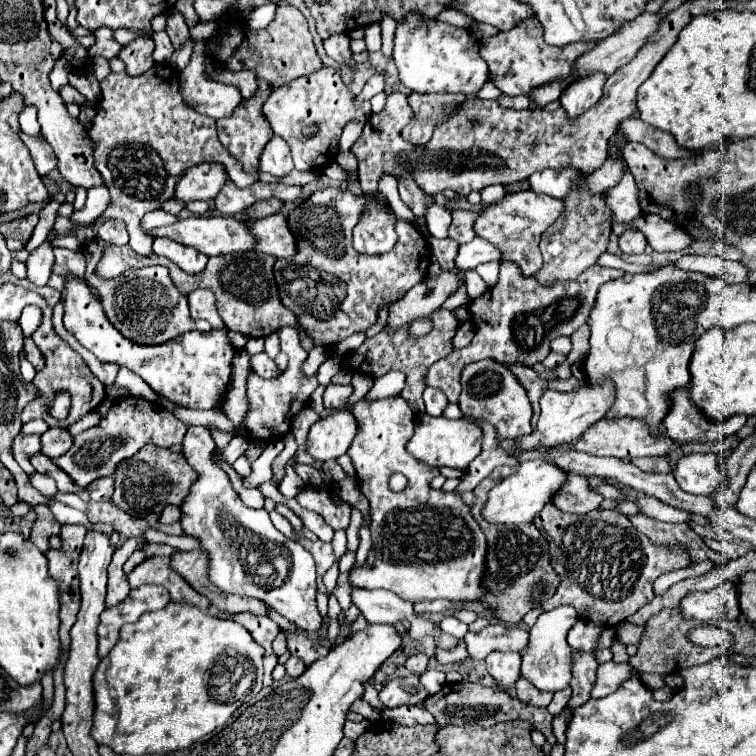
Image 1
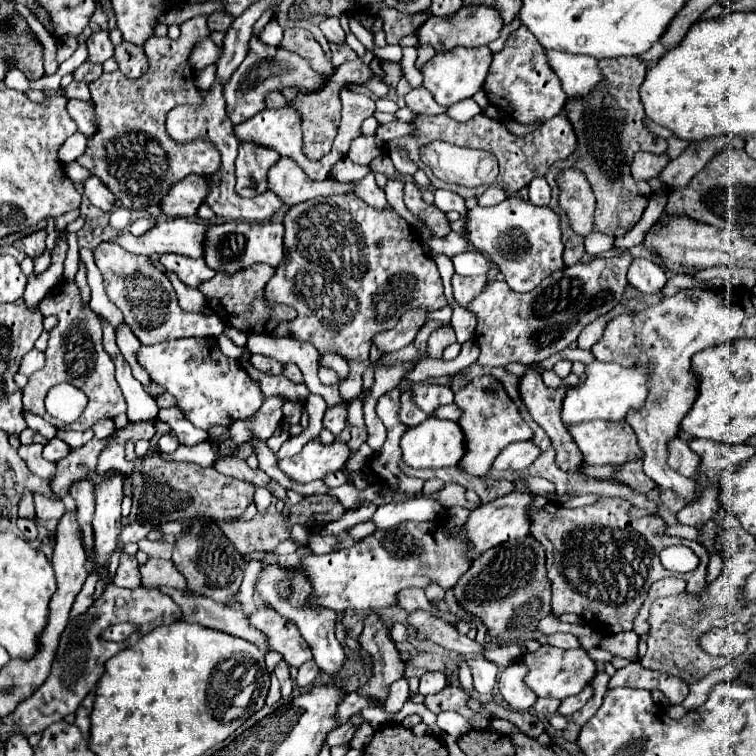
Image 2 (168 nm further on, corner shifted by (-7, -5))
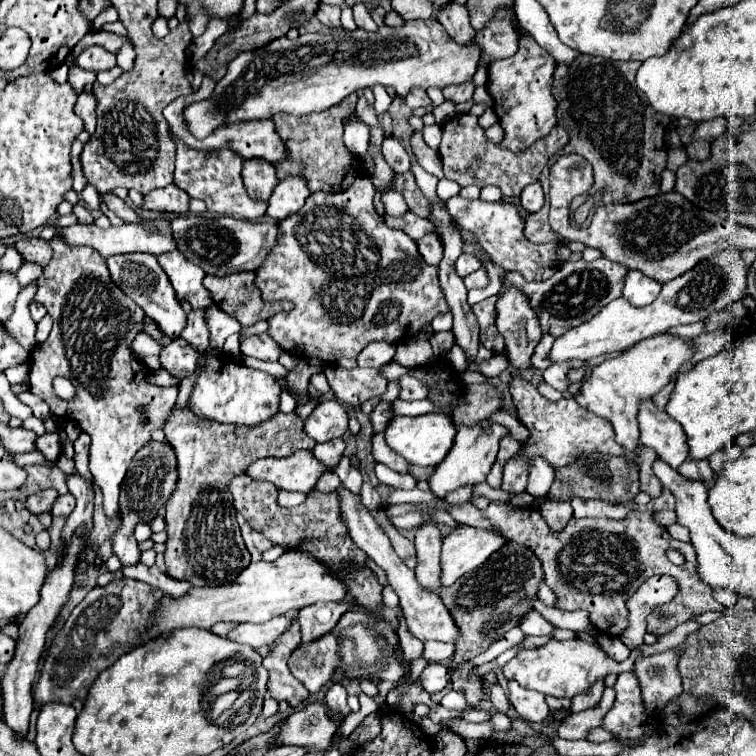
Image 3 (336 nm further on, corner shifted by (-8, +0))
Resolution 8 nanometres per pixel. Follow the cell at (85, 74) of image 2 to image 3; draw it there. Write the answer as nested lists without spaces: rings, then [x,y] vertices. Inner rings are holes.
[[[78,65],[70,67],[70,75],[68,75],[68,81],[72,83],[72,87],[80,93],[84,89],[86,83],[94,83],[96,81],[96,73],[92,71],[86,71],[86,69],[80,69]]]

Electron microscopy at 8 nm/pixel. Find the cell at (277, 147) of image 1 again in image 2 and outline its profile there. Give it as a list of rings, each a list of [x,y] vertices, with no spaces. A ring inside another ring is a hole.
[[[281,158],[269,170],[269,190],[275,192],[283,204],[295,206],[305,200],[313,200],[317,196],[351,194],[355,186],[350,183],[333,182],[329,178],[325,182],[313,182],[293,160]]]

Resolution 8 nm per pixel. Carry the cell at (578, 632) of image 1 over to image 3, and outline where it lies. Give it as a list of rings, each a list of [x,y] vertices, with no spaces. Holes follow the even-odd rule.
[[[530,611],[528,615],[524,615],[522,623],[520,623],[520,629],[526,633],[526,635],[552,635],[552,631],[556,629],[552,623],[548,623],[538,611]]]

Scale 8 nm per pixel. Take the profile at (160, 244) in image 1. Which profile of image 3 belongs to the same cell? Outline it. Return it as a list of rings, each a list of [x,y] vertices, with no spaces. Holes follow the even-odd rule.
[[[180,251],[158,255],[158,261],[166,271],[168,279],[172,281],[172,287],[178,299],[188,299],[192,309],[204,309],[212,305],[212,295],[204,291],[204,285],[202,285],[202,279],[206,277],[206,273],[200,267],[196,267],[192,261],[180,255]]]

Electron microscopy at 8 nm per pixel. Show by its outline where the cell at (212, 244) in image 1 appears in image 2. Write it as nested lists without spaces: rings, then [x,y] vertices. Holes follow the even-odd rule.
[[[185,218],[175,220],[161,220],[155,222],[143,236],[135,238],[127,230],[113,238],[123,250],[131,254],[179,254],[189,258],[203,258],[203,240],[205,240],[205,224],[189,222]]]

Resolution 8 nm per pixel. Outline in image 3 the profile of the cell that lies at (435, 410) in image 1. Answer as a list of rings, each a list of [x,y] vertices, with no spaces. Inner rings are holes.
[[[404,375],[400,379],[400,399],[402,401],[414,401],[414,399],[428,399],[428,387],[424,385],[422,379],[412,377],[412,375]]]

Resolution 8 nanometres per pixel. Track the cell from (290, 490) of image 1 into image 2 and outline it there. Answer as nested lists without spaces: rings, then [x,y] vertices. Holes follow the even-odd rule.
[[[293,526],[293,528],[291,528],[291,540],[293,540],[299,548],[305,548],[305,546],[307,546],[309,536],[311,536],[311,532],[309,532],[305,526]]]

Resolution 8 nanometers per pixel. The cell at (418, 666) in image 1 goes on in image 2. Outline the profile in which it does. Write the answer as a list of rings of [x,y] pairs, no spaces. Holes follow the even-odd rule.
[[[425,672],[421,676],[421,686],[419,686],[419,692],[423,696],[427,694],[437,694],[439,690],[443,690],[447,686],[447,676],[443,672]]]

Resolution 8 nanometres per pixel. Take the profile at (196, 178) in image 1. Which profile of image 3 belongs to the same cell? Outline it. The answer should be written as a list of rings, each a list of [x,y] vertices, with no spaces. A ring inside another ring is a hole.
[[[174,183],[156,191],[150,191],[144,195],[144,209],[154,209],[154,211],[168,211],[168,213],[188,213],[190,197],[184,193],[180,187]]]

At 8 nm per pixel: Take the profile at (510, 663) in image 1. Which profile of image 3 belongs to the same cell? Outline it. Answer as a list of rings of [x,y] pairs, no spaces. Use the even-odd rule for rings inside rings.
[[[508,681],[508,699],[518,711],[518,715],[530,723],[540,723],[548,717],[548,705],[544,701],[544,695],[538,691],[528,691],[520,687],[516,681]]]

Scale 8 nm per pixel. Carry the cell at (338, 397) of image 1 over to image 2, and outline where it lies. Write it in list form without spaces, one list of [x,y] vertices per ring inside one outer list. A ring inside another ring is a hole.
[[[347,404],[327,408],[327,412],[323,416],[323,428],[329,430],[333,436],[339,436],[341,430],[345,428],[345,418],[347,418]]]

